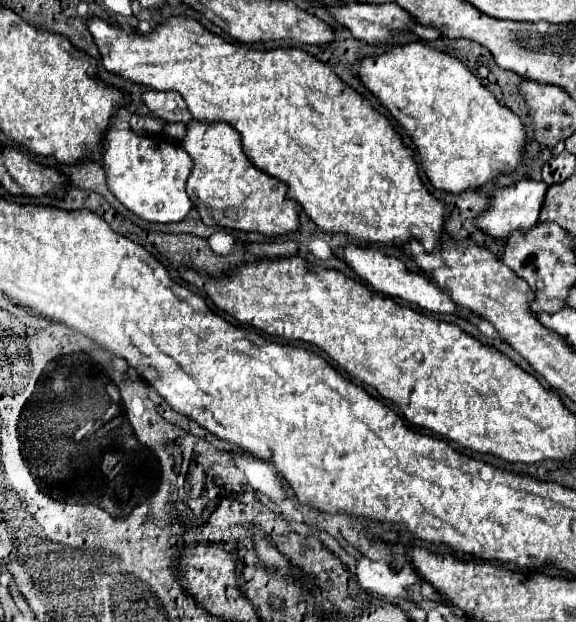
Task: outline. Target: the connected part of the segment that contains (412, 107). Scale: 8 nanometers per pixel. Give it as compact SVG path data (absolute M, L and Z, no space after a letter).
M410 42L406 46L390 44L380 56L364 56L352 66L352 74L380 100L390 116L406 130L414 146L420 152L420 162L430 184L438 190L460 194L476 190L482 184L494 180L498 174L514 170L520 164L524 146L522 120L506 106L500 106L494 94L480 84L480 80L456 58L446 52L426 46L422 42Z

